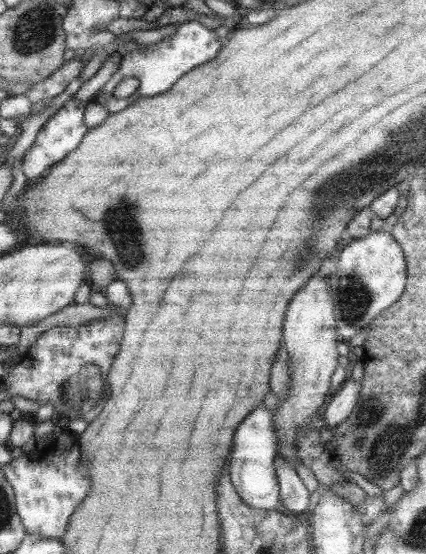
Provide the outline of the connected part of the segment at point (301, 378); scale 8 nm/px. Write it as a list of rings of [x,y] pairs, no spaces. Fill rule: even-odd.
[[[312,277],[304,283],[304,287],[290,299],[284,321],[282,321],[282,343],[289,361],[287,388],[283,396],[277,398],[276,407],[271,411],[274,425],[274,436],[278,440],[277,455],[289,461],[293,467],[297,464],[294,440],[298,428],[306,426],[318,407],[324,403],[324,395],[328,391],[330,375],[337,365],[336,344],[338,343],[333,303],[327,279]]]

